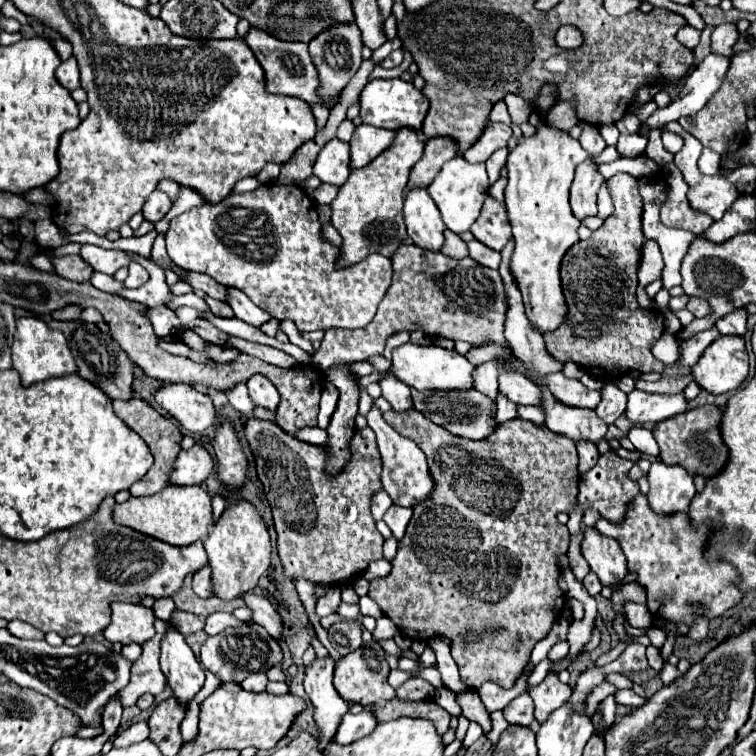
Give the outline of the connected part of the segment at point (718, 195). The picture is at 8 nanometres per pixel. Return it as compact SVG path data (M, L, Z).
M670 122L664 128L660 129L661 131L671 131L680 135L684 139L684 147L674 155L674 164L680 168L680 172L682 172L682 176L684 176L684 180L688 182L688 186L690 186L690 190L688 190L688 200L690 200L690 206L694 208L694 210L700 210L700 212L706 212L706 214L710 214L714 220L720 220L722 216L724 216L724 212L730 208L730 204L740 196L740 192L736 190L736 186L727 180L726 178L713 175L708 176L702 174L700 170L698 170L698 166L696 166L696 160L698 160L698 156L700 156L700 152L702 152L702 144L694 138L694 136L690 136L690 134L682 128L682 126L677 122Z

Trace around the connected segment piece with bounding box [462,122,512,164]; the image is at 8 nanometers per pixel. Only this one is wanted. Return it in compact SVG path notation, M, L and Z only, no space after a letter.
M488 122L488 126L484 128L484 132L476 140L476 144L472 144L462 156L472 164L486 162L492 156L492 152L496 152L498 148L506 148L510 136L512 136L510 126L498 124L498 122Z

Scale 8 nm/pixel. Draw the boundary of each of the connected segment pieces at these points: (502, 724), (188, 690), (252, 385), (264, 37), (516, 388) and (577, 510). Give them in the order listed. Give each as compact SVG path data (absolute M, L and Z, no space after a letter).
M494 712L490 716L492 716L492 732L486 734L486 736L488 736L488 740L498 740L500 734L508 728L508 722L506 722L506 718L504 718L502 712Z
M174 626L168 628L162 640L160 666L170 688L174 690L174 696L182 704L188 704L200 692L204 684L204 670L200 668L184 636Z
M252 376L248 382L248 392L250 392L250 398L254 400L256 406L262 406L262 408L268 408L268 410L276 410L278 402L280 402L280 394L276 390L276 386L264 378L264 376Z
M250 28L248 36L244 38L250 46L250 50L254 52L254 56L258 58L260 66L264 68L264 78L266 78L266 88L268 92L272 94L284 94L284 96L294 96L294 98L300 98L304 102L308 102L310 106L314 104L322 104L322 106L336 106L340 102L340 94L336 96L334 104L328 104L328 100L324 100L320 94L318 94L318 86L320 86L320 78L316 74L316 68L310 60L310 54L308 54L308 44L304 42L282 42L262 30L256 30L256 28Z
M498 366L500 370L500 392L508 396L508 400L512 400L518 406L542 406L542 392L540 388L528 380L526 376L518 374L518 372L504 372L502 366Z
M574 504L574 510L572 512L568 512L570 514L570 520L568 520L568 530L570 530L570 534L576 534L576 532L580 532L582 530L582 508L580 508L580 504Z

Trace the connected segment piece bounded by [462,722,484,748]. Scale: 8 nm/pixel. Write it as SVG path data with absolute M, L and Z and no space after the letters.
M470 722L470 726L468 726L468 732L466 732L466 738L464 738L464 746L468 748L468 746L472 746L480 736L482 736L484 732L482 732L482 728L480 728L480 724L478 722Z

